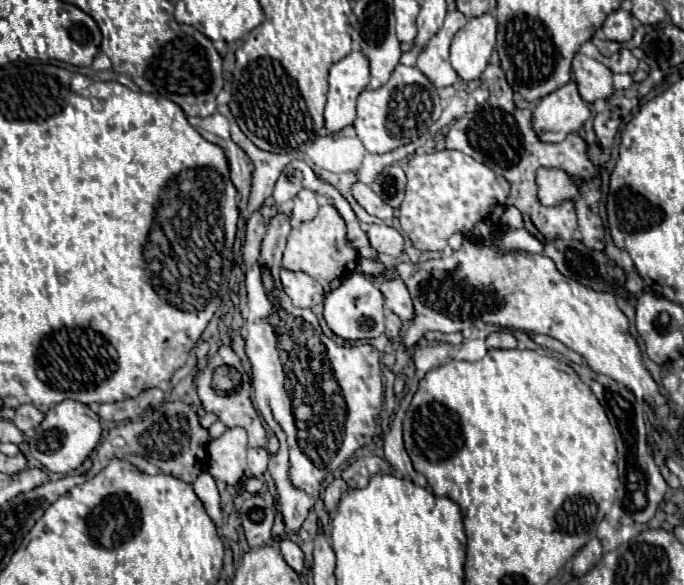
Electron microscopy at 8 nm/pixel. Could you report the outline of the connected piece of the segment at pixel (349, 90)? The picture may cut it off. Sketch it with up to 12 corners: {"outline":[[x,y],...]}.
{"outline":[[361,51],[329,71],[325,133],[355,121],[355,99],[369,83]]}

